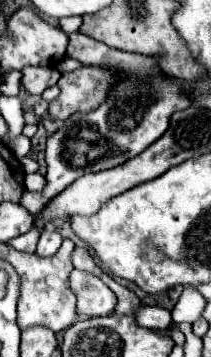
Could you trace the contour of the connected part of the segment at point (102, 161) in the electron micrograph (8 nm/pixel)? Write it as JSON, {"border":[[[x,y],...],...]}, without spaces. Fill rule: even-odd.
{"border":[[[81,32],[69,34],[67,56],[79,60],[81,64],[119,68],[125,70],[127,76],[123,76],[125,80],[111,90],[111,96],[107,96],[107,100],[97,110],[83,116],[73,114],[61,130],[57,130],[53,136],[47,138],[47,152],[45,152],[45,160],[49,166],[49,172],[45,176],[47,186],[41,194],[23,192],[19,202],[31,214],[41,212],[53,196],[63,192],[79,176],[115,168],[127,162],[129,158],[141,154],[149,144],[153,144],[157,138],[163,136],[163,132],[169,126],[171,114],[175,110],[183,110],[189,106],[189,98],[183,96],[183,92],[179,92],[179,84],[175,84],[171,78],[163,78],[165,72],[159,68],[155,58],[113,50],[103,42],[97,42]],[[133,116],[139,116],[139,122]]]}

